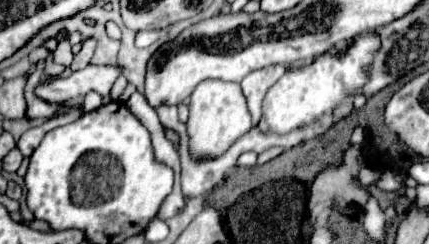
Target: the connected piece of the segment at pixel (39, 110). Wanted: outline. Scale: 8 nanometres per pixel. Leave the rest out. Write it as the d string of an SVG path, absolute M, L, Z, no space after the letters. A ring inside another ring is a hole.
M37 70L29 76L27 84L25 84L25 100L27 100L27 112L25 112L25 118L29 120L47 120L51 116L59 116L65 106L61 102L47 102L43 98L39 98L35 94L35 84L39 84L39 76L37 76Z

